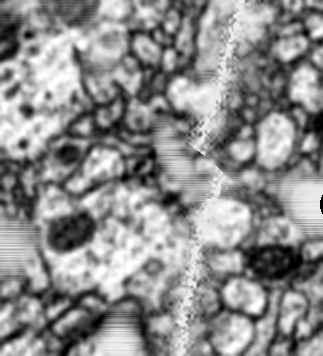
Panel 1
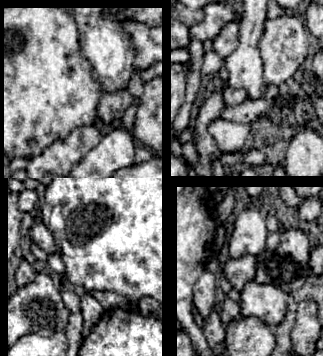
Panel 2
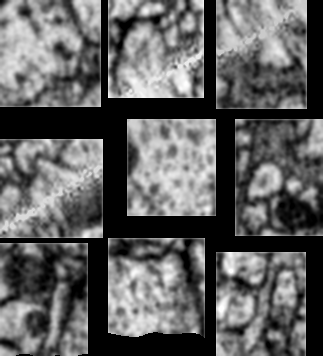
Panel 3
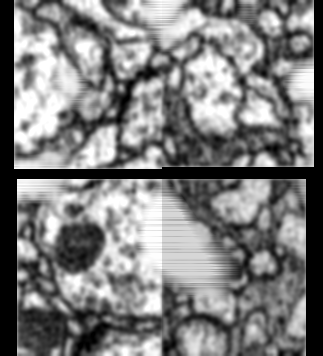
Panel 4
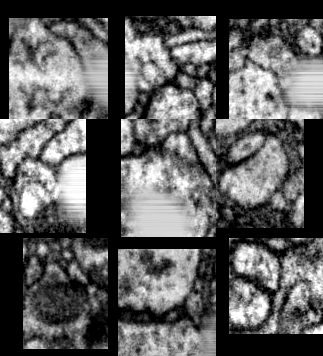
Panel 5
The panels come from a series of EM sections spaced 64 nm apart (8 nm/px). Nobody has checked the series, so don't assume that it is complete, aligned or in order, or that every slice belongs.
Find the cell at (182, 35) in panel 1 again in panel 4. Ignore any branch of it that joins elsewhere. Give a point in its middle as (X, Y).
(184, 51)

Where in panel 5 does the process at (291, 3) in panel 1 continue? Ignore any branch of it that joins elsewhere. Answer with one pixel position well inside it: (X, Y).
(311, 42)

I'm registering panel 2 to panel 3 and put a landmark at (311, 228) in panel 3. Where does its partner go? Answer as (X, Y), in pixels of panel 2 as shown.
(293, 279)

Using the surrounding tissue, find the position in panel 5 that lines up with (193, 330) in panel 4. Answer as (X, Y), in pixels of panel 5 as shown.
(237, 293)

